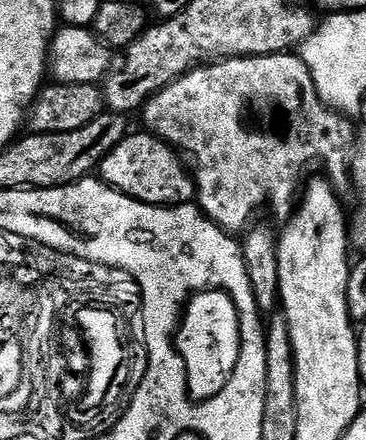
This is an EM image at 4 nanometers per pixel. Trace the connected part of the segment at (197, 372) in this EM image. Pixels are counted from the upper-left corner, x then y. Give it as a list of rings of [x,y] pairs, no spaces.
[[[206,290],[190,299],[183,310],[176,334],[175,347],[185,364],[185,379],[190,397],[195,402],[218,397],[227,386],[239,363],[242,336],[239,331],[239,312],[226,292]]]

